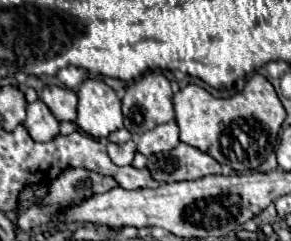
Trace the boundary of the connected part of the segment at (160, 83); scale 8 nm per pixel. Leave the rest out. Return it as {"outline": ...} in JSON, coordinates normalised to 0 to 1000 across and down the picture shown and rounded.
{"outline":[[[491,307],[436,365],[436,390],[423,407],[430,531],[457,564],[478,564],[546,515],[595,506],[601,465],[588,407],[588,349],[560,307]]]}

